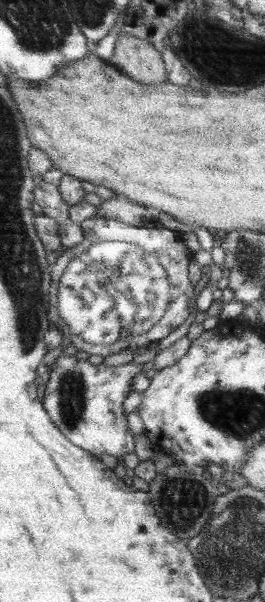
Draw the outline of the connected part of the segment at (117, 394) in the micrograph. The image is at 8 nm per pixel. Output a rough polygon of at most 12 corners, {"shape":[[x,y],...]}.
{"shape":[[51,365],[44,405],[83,450],[136,452],[123,402],[141,365]]}

